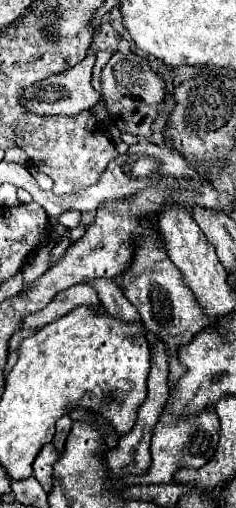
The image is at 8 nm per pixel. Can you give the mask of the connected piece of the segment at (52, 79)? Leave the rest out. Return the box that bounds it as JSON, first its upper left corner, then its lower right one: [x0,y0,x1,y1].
[21,54,99,116]

